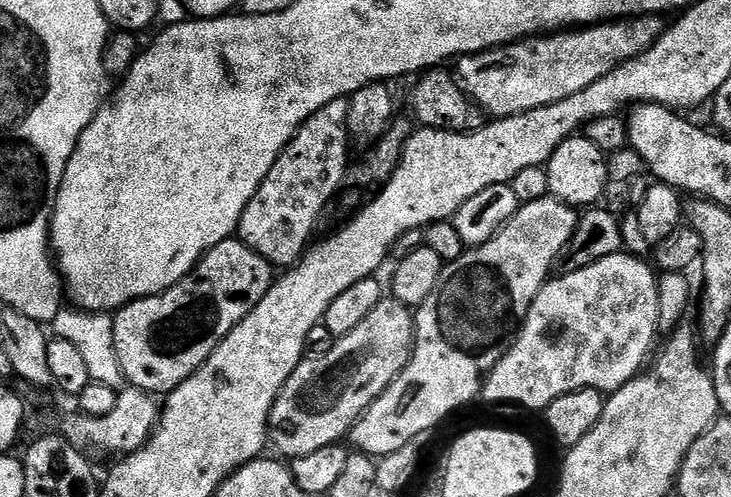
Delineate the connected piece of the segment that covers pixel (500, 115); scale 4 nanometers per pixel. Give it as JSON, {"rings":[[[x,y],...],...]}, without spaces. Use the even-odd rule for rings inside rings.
{"rings":[[[659,15],[647,18],[632,18],[627,22],[608,22],[591,30],[568,30],[555,38],[525,38],[515,44],[503,48],[492,48],[488,52],[478,52],[475,56],[462,56],[455,61],[454,77],[460,91],[489,117],[505,120],[508,116],[517,116],[530,110],[545,108],[551,104],[562,102],[582,90],[586,86],[594,86],[598,78],[606,78],[610,70],[620,64],[630,62],[650,46],[665,30],[665,21]]]}

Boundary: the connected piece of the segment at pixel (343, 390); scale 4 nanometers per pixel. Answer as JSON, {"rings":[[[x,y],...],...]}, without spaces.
{"rings":[[[385,298],[355,330],[337,339],[330,354],[301,360],[268,415],[271,447],[276,447],[281,457],[295,458],[314,454],[322,446],[341,443],[351,433],[357,418],[408,365],[413,339],[413,313],[397,300]]]}

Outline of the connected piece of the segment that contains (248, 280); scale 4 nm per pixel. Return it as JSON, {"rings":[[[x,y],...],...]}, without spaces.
{"rings":[[[233,238],[214,246],[214,250],[207,252],[192,267],[190,274],[186,274],[165,292],[141,300],[131,300],[112,316],[114,350],[118,354],[125,381],[131,387],[149,394],[173,392],[207,362],[210,354],[214,354],[216,347],[228,337],[230,330],[234,330],[234,326],[238,326],[238,322],[242,322],[242,318],[246,318],[246,314],[250,314],[250,310],[262,302],[273,283],[274,269],[266,262],[266,258],[259,256],[238,238]]]}

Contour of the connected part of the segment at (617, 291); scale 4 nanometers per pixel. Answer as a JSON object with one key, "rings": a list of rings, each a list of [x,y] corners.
{"rings":[[[624,250],[615,252],[614,254],[610,254],[610,258],[602,258],[598,262],[594,262],[582,270],[565,272],[557,275],[555,278],[549,279],[548,283],[544,285],[543,290],[538,294],[538,298],[534,298],[534,302],[528,311],[527,318],[525,318],[523,324],[521,324],[520,331],[516,333],[515,340],[512,341],[512,349],[501,358],[498,362],[498,366],[494,366],[494,370],[488,373],[482,389],[483,399],[493,400],[496,404],[521,404],[524,408],[537,408],[537,410],[543,410],[550,406],[550,402],[554,402],[554,398],[562,398],[562,394],[570,394],[571,392],[582,390],[583,388],[593,388],[599,392],[611,394],[618,391],[622,385],[628,384],[635,378],[641,369],[645,367],[649,357],[653,355],[654,347],[652,348],[652,343],[656,340],[656,334],[658,335],[658,276],[651,267],[648,269],[638,257],[627,256],[626,253],[627,251]]]}

